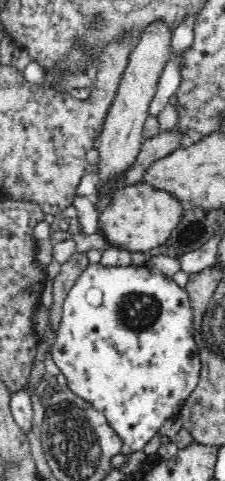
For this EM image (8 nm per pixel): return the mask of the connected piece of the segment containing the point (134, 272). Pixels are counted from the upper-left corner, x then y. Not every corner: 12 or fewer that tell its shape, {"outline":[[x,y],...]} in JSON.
{"outline":[[89,264],[50,353],[131,455],[201,357],[160,269]]}

